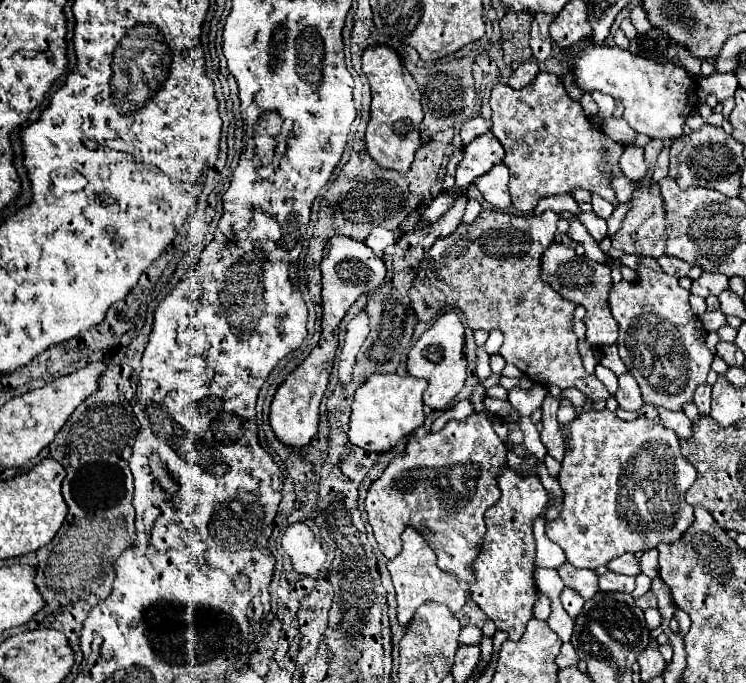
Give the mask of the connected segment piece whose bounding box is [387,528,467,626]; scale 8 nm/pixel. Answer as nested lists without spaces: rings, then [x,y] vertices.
[[[405,528],[401,540],[403,540],[403,550],[397,554],[397,558],[387,562],[387,568],[389,568],[389,574],[393,578],[393,586],[397,592],[397,618],[399,618],[399,622],[403,626],[407,626],[411,620],[411,614],[427,600],[445,604],[451,612],[461,610],[465,604],[465,596],[467,596],[465,588],[461,588],[461,584],[455,576],[443,572],[437,566],[435,552],[429,548],[429,544],[423,540],[423,536],[415,528]]]

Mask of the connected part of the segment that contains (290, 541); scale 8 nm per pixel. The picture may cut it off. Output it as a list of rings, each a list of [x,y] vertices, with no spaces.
[[[291,524],[281,536],[283,552],[291,558],[295,572],[303,576],[317,576],[325,562],[325,550],[315,540],[315,534],[303,524]]]

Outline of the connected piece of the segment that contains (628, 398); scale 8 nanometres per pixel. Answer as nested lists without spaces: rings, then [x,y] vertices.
[[[629,372],[619,376],[619,390],[615,394],[615,400],[619,408],[631,410],[631,412],[637,412],[643,406],[643,398],[637,388],[637,382],[633,380],[633,376],[629,376]]]

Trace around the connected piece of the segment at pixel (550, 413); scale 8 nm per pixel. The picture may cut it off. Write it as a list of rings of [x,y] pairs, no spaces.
[[[549,394],[543,402],[543,430],[541,430],[541,442],[547,448],[547,454],[551,454],[555,460],[563,460],[563,452],[565,452],[565,442],[559,430],[559,422],[557,422],[557,408],[559,402]]]

